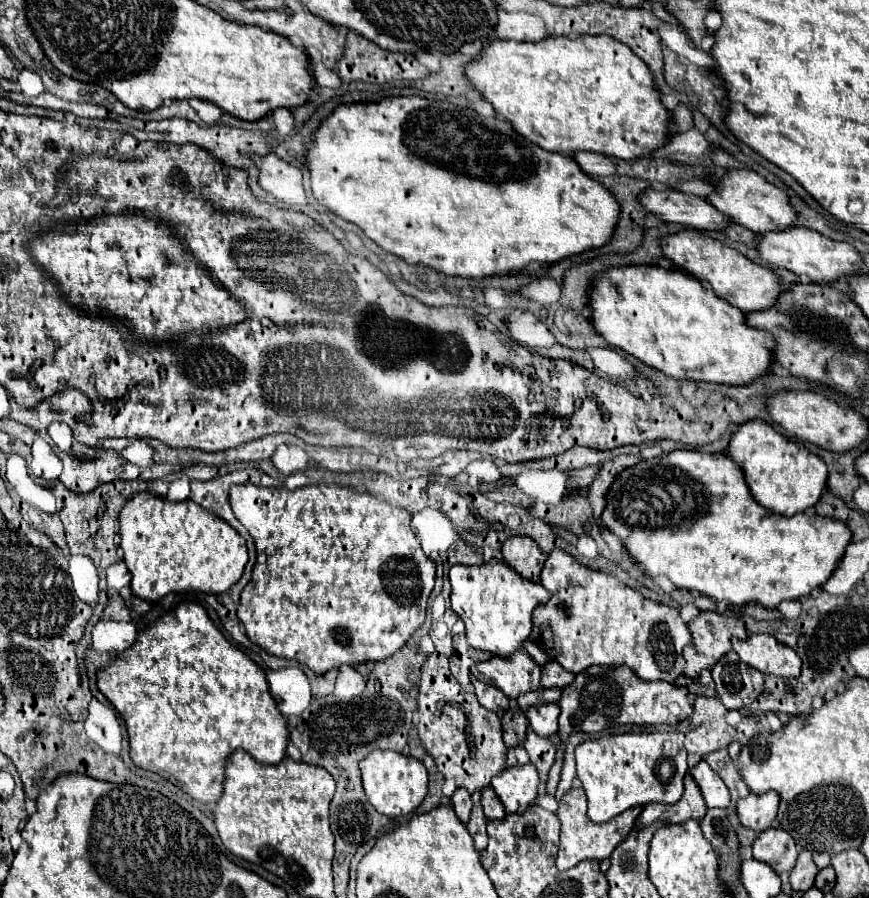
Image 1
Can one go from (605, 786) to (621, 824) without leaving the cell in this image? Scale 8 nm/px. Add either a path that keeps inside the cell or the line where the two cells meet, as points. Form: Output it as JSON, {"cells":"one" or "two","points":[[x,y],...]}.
{"cells":"two","points":[[582,788],[588,802],[587,816],[594,823],[608,822],[617,814],[622,814],[627,808],[631,808],[631,806],[642,807]]}

